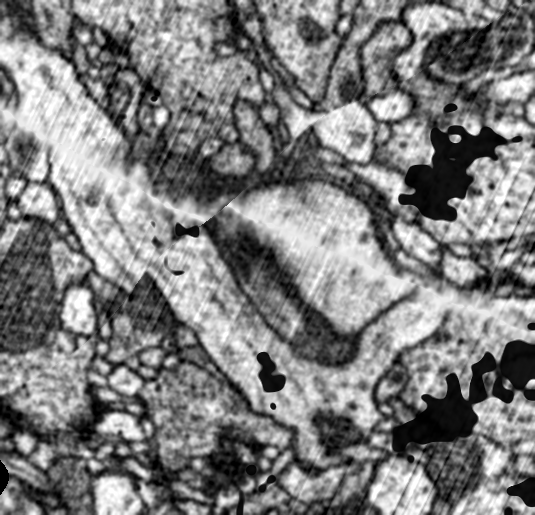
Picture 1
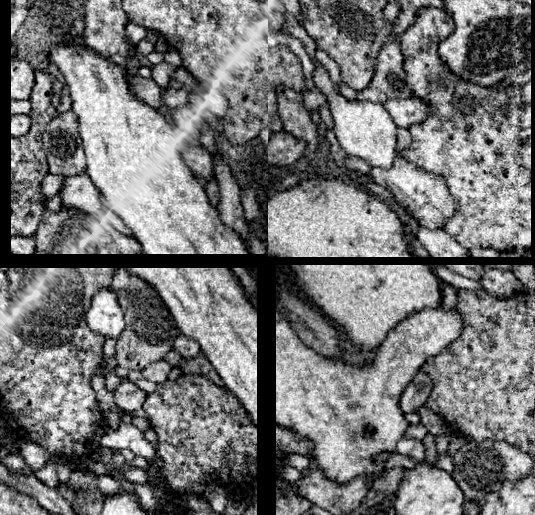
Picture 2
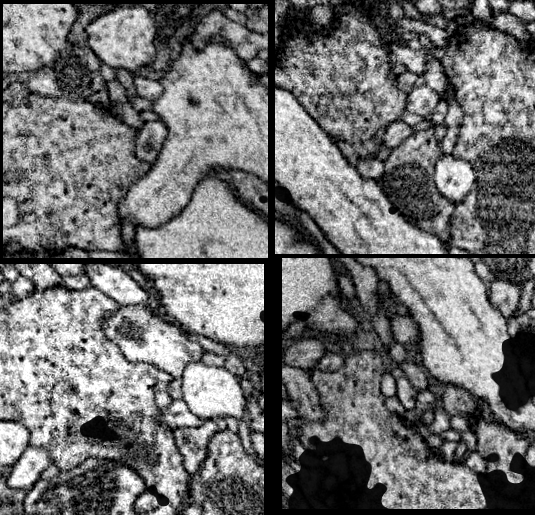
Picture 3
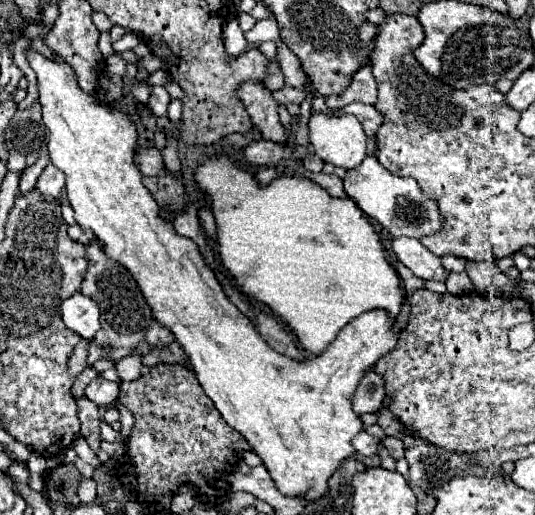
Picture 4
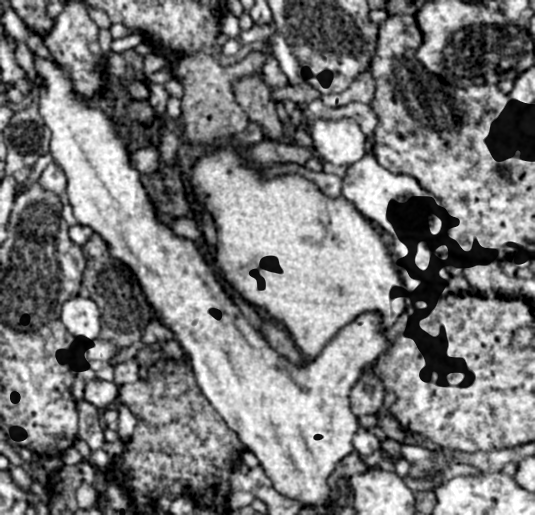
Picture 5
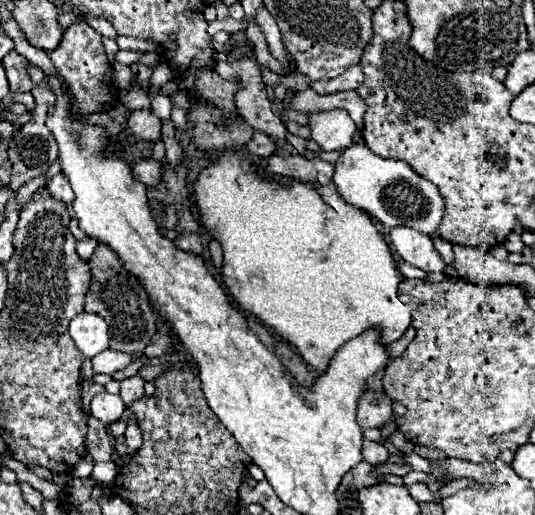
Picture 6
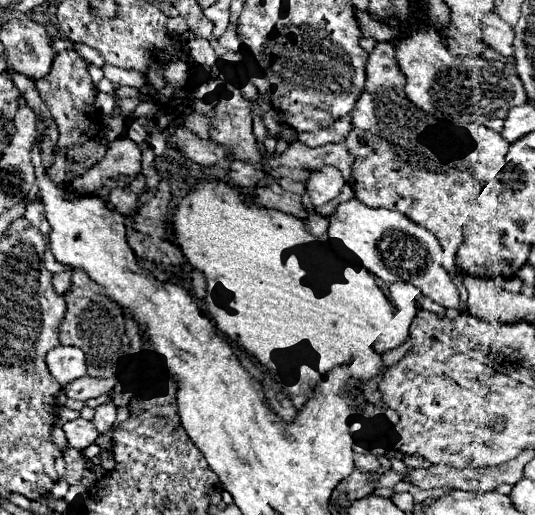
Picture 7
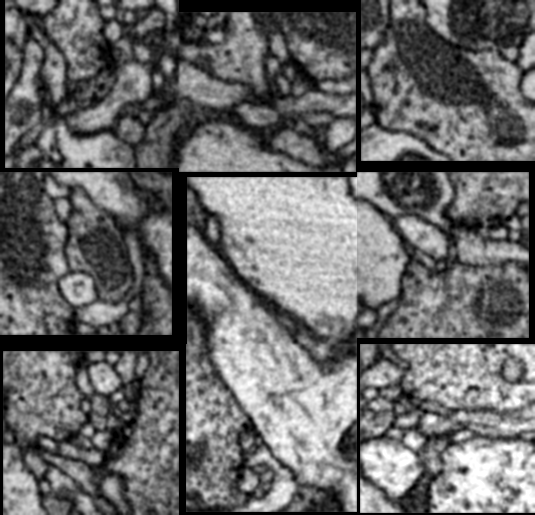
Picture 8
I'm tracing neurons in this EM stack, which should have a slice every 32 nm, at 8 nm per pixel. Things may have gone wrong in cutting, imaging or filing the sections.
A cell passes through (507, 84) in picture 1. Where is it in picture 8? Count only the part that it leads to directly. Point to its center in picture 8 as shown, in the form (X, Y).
(532, 53)

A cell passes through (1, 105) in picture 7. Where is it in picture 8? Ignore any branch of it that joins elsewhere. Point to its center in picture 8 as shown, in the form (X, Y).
(12, 23)

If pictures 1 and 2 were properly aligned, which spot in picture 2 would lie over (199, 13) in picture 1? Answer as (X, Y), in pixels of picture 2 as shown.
(251, 13)

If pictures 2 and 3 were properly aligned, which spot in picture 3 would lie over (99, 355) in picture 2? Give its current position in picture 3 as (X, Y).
(456, 140)

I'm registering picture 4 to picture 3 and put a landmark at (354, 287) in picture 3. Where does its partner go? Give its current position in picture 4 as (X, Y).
(199, 214)

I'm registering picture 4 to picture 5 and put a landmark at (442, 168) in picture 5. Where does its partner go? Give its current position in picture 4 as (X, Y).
(442, 168)

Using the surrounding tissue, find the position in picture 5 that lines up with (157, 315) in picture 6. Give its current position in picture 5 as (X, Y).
(150, 302)

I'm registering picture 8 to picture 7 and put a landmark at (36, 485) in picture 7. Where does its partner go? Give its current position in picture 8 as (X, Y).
(61, 425)

